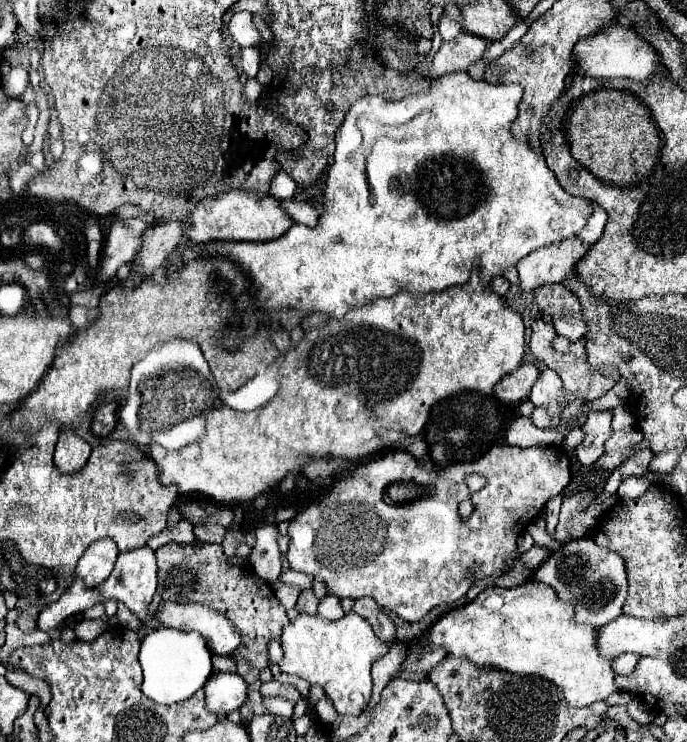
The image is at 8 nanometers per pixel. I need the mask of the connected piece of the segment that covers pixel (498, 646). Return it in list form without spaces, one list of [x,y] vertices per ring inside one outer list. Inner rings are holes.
[[[527,580],[515,588],[485,588],[473,602],[433,622],[417,642],[423,648],[445,648],[479,668],[547,678],[563,690],[569,706],[589,706],[617,690],[611,660],[597,652],[595,638],[597,630],[575,622],[573,606],[559,600],[551,586]]]

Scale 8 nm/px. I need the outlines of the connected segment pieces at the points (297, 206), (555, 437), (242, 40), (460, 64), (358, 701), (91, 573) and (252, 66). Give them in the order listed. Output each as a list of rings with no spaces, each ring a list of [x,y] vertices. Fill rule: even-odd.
[[[281,200],[281,206],[283,210],[299,224],[305,224],[305,226],[317,226],[319,222],[319,214],[315,212],[315,208],[307,202],[297,202],[297,200]]]
[[[517,416],[513,420],[513,424],[507,430],[507,444],[511,446],[521,446],[521,448],[529,448],[529,446],[563,446],[565,444],[565,432],[559,432],[559,426],[555,428],[537,428],[533,426],[531,418],[525,416]]]
[[[235,12],[229,22],[229,32],[241,48],[259,46],[259,32],[251,20],[251,12]]]
[[[459,32],[455,40],[443,42],[439,52],[433,56],[433,62],[429,66],[429,78],[439,78],[449,72],[467,70],[471,64],[483,58],[487,46],[489,40],[469,32]]]
[[[347,612],[343,618],[331,622],[317,614],[299,614],[281,634],[285,658],[279,662],[281,670],[295,676],[305,676],[307,682],[325,690],[339,714],[359,716],[371,702],[373,694],[373,664],[389,652],[389,644],[375,638],[373,628],[361,616]]]
[[[109,538],[97,540],[85,550],[81,560],[77,562],[75,576],[81,578],[89,588],[95,588],[111,574],[117,556],[119,556],[119,548],[113,540]]]
[[[243,48],[243,58],[241,58],[244,73],[249,78],[255,78],[255,74],[259,72],[259,64],[261,64],[261,54],[259,48]]]

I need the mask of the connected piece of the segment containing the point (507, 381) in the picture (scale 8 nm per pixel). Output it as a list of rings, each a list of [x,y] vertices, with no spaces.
[[[521,364],[515,372],[501,378],[495,386],[495,396],[507,404],[517,404],[529,398],[531,386],[539,378],[539,368],[535,364]]]

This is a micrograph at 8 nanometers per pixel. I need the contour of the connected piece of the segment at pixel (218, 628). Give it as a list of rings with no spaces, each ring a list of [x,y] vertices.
[[[167,602],[159,606],[155,618],[167,628],[199,632],[205,640],[209,640],[213,654],[229,656],[241,644],[241,634],[235,626],[217,610],[201,604]]]

